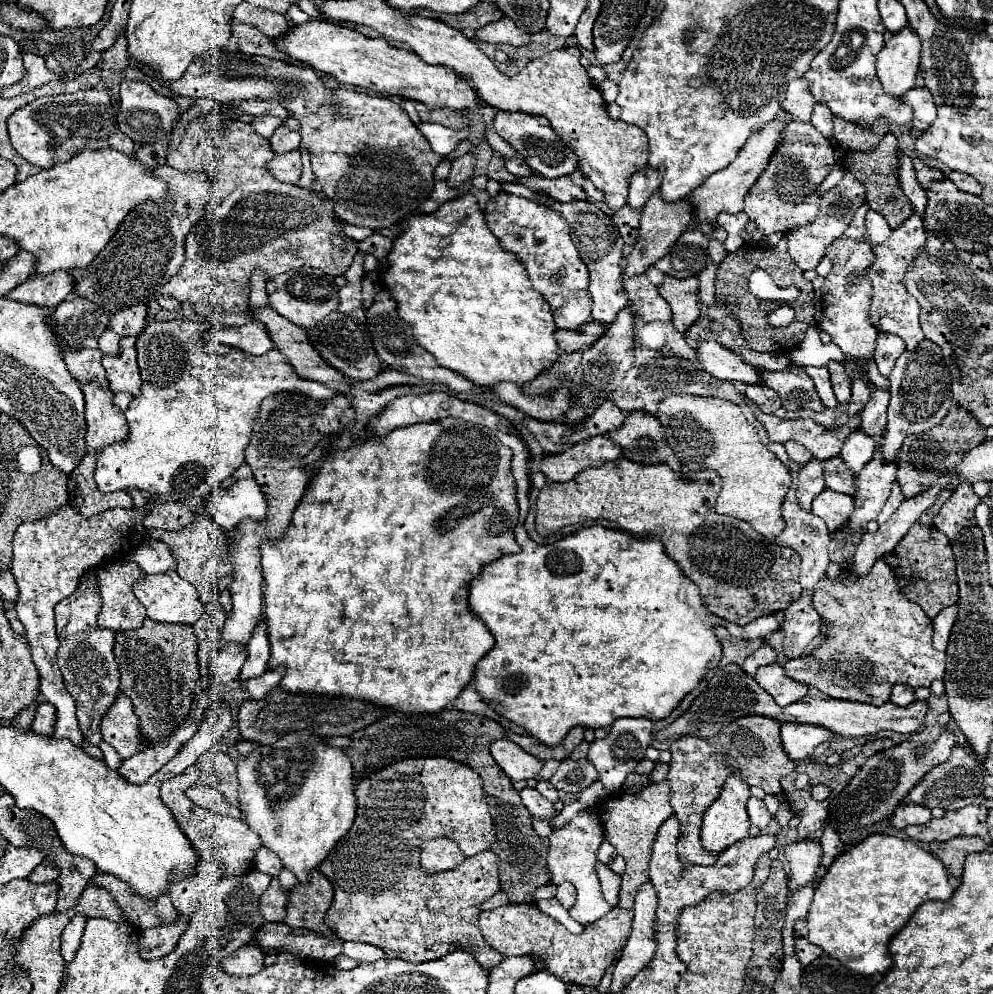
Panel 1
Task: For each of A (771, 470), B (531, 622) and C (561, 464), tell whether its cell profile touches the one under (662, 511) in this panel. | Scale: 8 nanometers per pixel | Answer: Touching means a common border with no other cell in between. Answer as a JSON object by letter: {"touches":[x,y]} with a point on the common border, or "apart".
{"A":{"touches":[735,517]},"B":{"touches":[679,568]},"C":{"touches":[580,471]}}

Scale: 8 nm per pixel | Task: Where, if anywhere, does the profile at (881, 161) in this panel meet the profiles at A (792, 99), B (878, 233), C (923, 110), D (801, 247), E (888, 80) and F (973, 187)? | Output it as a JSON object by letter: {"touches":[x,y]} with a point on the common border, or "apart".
{"A":"apart","B":{"touches":[883,218]},"C":"apart","D":{"touches":[858,181]},"E":"apart","F":"apart"}

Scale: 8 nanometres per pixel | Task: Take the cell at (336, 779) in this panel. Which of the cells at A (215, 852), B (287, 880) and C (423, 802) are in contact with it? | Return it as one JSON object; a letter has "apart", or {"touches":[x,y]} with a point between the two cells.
{"A":{"touches":[252,828]},"B":{"touches":[292,873]},"C":{"touches":[347,831]}}

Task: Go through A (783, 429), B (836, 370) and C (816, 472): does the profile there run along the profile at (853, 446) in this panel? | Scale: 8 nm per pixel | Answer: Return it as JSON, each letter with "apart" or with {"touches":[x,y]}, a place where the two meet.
{"A":{"touches":[846,439]},"B":"apart","C":"apart"}

